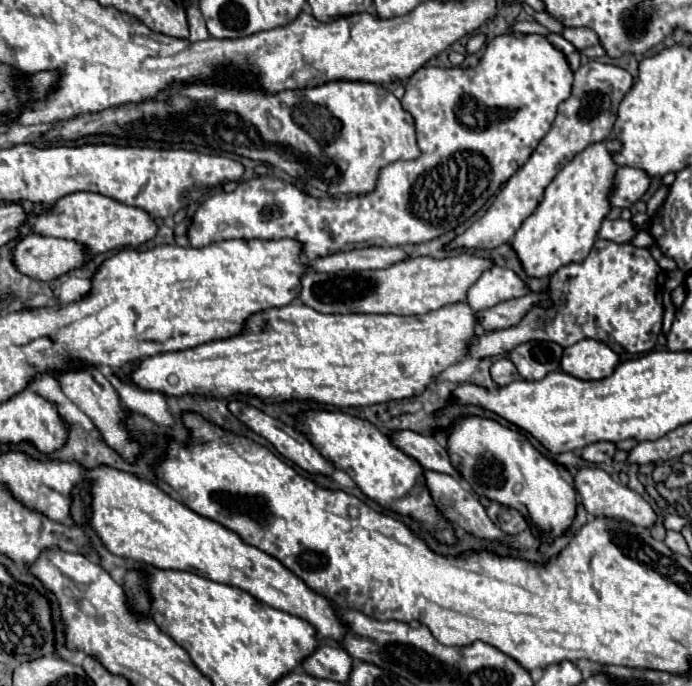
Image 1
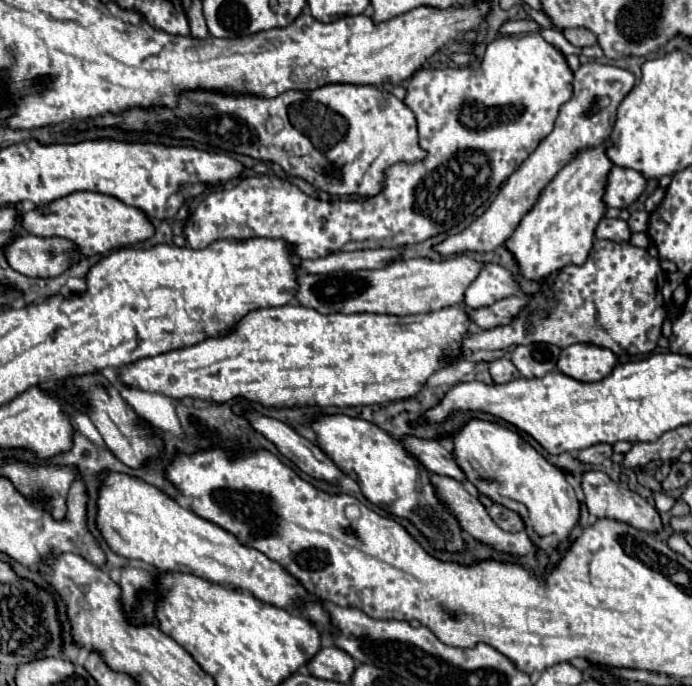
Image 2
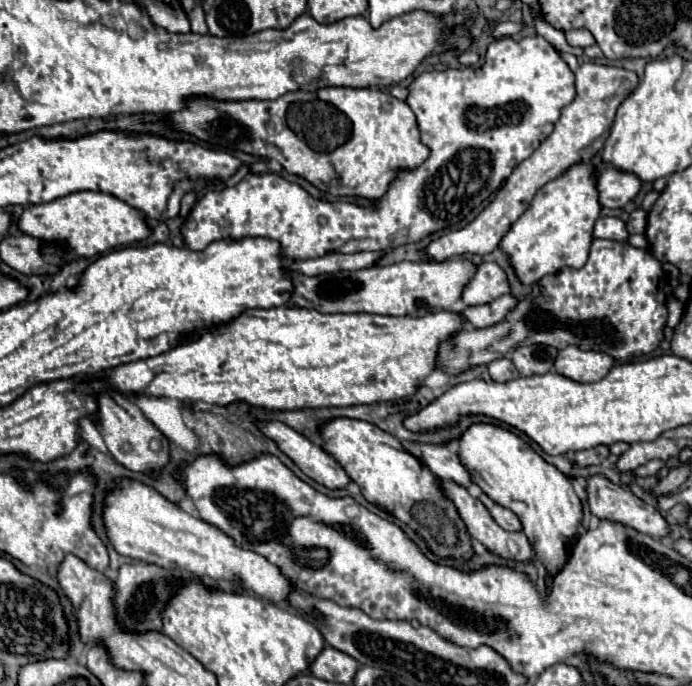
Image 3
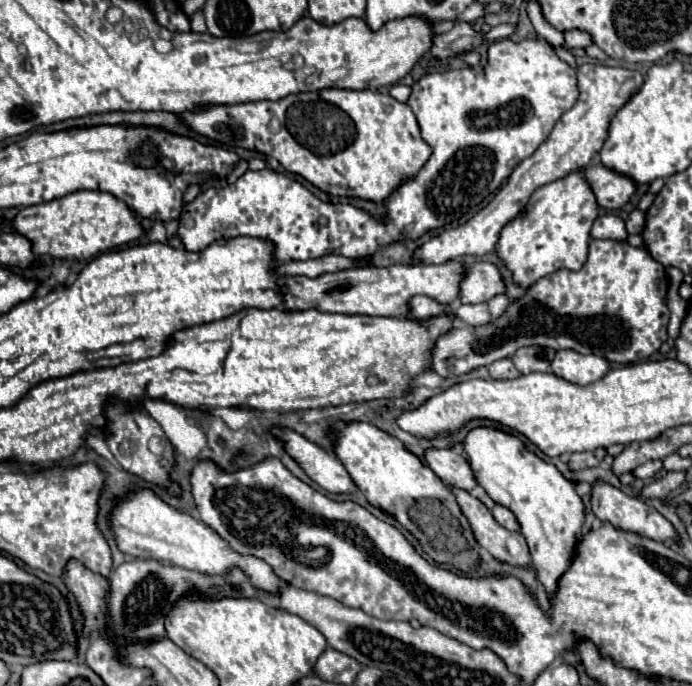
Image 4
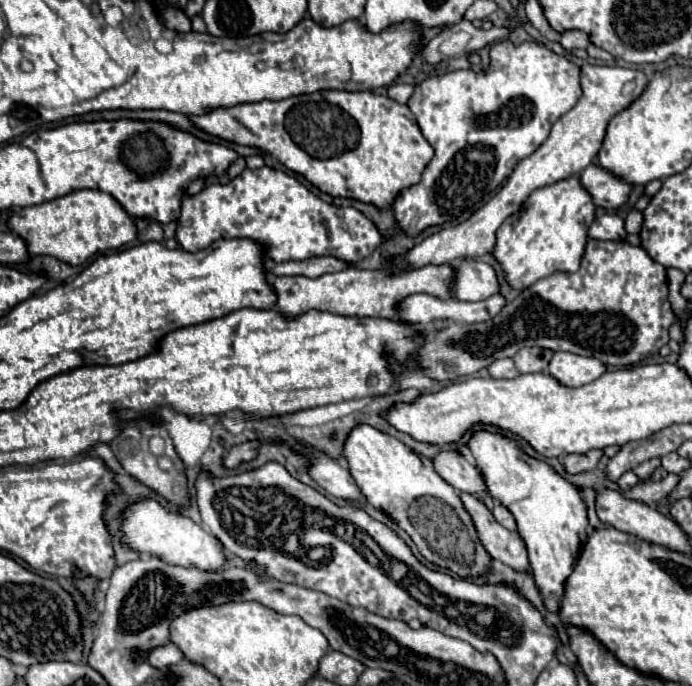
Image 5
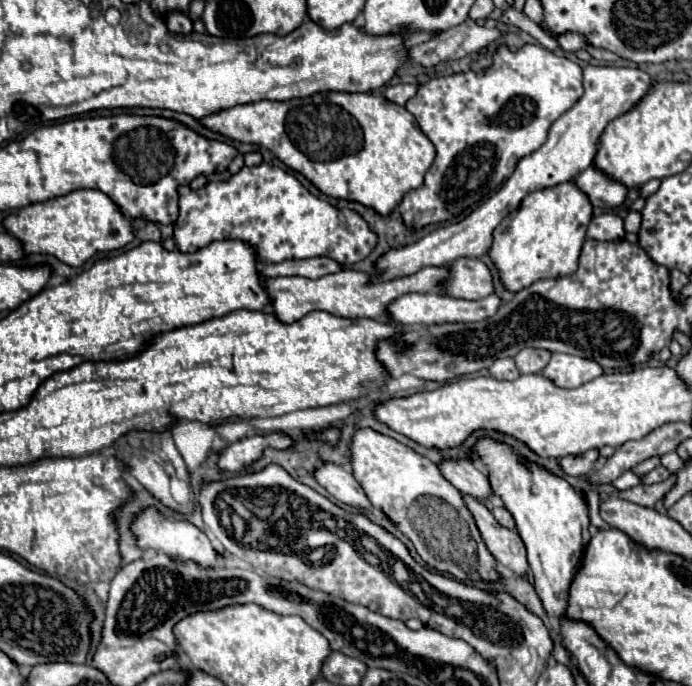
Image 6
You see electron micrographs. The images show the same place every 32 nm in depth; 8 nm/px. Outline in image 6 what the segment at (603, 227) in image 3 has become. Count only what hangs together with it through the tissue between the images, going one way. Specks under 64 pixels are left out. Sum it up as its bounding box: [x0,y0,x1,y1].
[588,214,624,240]

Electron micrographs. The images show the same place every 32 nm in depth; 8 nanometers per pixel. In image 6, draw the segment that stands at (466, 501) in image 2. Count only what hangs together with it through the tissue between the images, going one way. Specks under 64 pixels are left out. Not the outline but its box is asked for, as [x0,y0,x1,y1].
[464,496,528,576]

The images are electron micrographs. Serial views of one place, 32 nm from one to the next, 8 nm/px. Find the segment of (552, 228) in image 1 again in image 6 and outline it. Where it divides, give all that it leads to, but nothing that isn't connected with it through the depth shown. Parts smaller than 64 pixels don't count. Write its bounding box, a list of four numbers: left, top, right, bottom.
[488,180,592,292]

